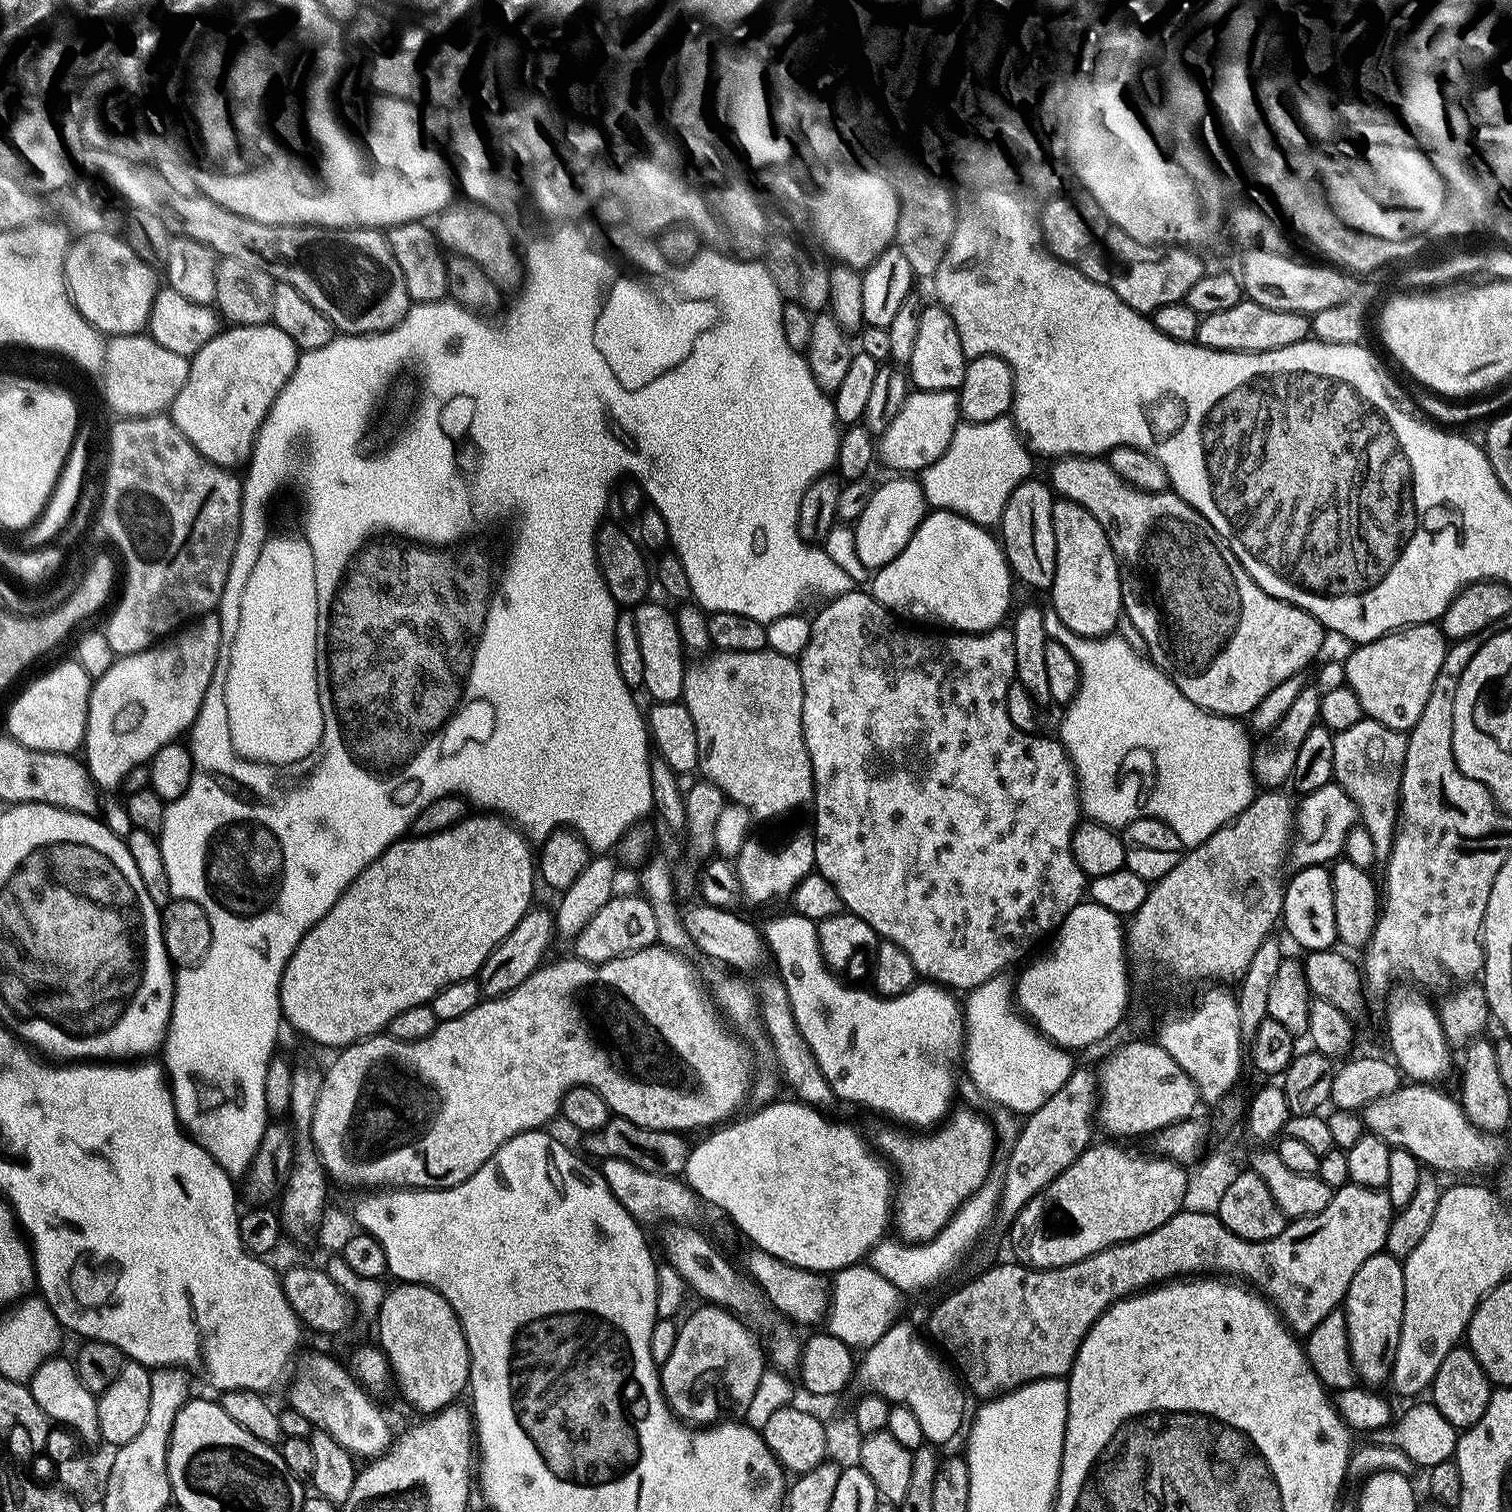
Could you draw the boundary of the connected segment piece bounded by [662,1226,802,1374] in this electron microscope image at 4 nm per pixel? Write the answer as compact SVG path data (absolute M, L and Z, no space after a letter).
M668 1226L662 1240L666 1264L673 1267L681 1275L687 1287L701 1296L701 1301L711 1302L721 1308L727 1308L733 1316L737 1316L743 1324L747 1324L757 1337L766 1345L766 1360L777 1372L792 1374L800 1367L801 1337L791 1332L793 1329L786 1323L775 1308L769 1304L764 1291L757 1286L755 1280L740 1274L739 1270L719 1252L702 1233L694 1226Z

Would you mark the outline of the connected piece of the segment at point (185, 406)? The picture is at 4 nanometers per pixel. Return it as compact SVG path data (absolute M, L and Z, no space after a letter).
M275 323L225 327L191 357L188 377L172 404L170 419L210 463L217 464L219 468L235 469L235 464L243 465L251 457L259 430L268 419L276 395L292 377L297 359L296 343Z

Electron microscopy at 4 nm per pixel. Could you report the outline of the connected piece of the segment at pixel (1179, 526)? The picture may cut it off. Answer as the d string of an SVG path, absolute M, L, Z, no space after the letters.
M1066 456L1055 461L1052 468L1052 480L1050 484L1061 497L1073 500L1080 504L1104 528L1104 533L1108 536L1113 552L1116 553L1116 562L1120 565L1120 603L1123 615L1126 620L1132 623L1132 628L1144 639L1144 644L1148 647L1146 651L1147 659L1151 660L1161 672L1167 674L1172 679L1174 686L1190 702L1194 702L1206 712L1214 712L1217 716L1230 716L1233 718L1244 718L1251 714L1259 703L1280 682L1285 682L1296 672L1303 672L1308 668L1307 664L1320 652L1320 647L1324 644L1326 629L1319 620L1315 620L1310 613L1304 612L1301 608L1296 608L1293 604L1287 604L1285 600L1276 600L1270 594L1266 594L1250 578L1250 574L1238 562L1238 558L1220 539L1220 535L1194 510L1181 496L1176 495L1171 490L1163 492L1143 492L1132 484L1125 484L1124 479L1114 471L1107 459L1094 456Z

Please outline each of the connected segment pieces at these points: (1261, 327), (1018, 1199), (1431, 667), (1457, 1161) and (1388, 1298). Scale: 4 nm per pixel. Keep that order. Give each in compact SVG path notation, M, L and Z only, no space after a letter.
M1244 298L1230 310L1218 310L1203 317L1196 340L1203 348L1212 348L1215 352L1269 352L1309 339L1308 324L1309 317L1301 313L1270 310Z
M1079 1067L1073 1069L1070 1078L1062 1084L1061 1089L1049 1101L1038 1106L1038 1110L1027 1113L1025 1120L1028 1121L1019 1125L1018 1131L1011 1141L1011 1143L1013 1142L1012 1153L1008 1156L1008 1169L1004 1172L1004 1181L999 1181L998 1184L998 1212L1001 1217L1004 1215L1005 1218L1011 1218L1018 1215L1021 1208L1026 1206L1026 1202L1030 1202L1030 1198L1034 1198L1034 1194L1038 1194L1043 1188L1050 1186L1050 1182L1054 1182L1054 1178L1058 1178L1062 1174L1062 1170L1069 1168L1093 1143L1092 1124L1094 1128L1094 1117L1098 1112L1098 1093L1097 1075L1093 1071L1091 1073Z
M1435 623L1408 625L1407 628L1385 633L1369 643L1357 645L1343 663L1345 683L1355 692L1367 719L1377 721L1388 729L1405 733L1411 731L1421 717L1433 690L1433 683L1444 664L1447 649L1448 642L1439 625Z
M1408 1082L1389 1096L1378 1098L1363 1109L1365 1129L1371 1135L1385 1140L1392 1148L1404 1148L1410 1154L1414 1154L1414 1158L1418 1158L1421 1165L1437 1173L1494 1171L1504 1156L1504 1144L1500 1141L1501 1137L1490 1132L1482 1132L1473 1126L1470 1118L1466 1118L1459 1099L1452 1097L1451 1100L1446 1093L1439 1092L1438 1088L1431 1083Z
M1385 1251L1366 1258L1358 1274L1354 1274L1350 1290L1346 1290L1342 1311L1350 1338L1350 1358L1356 1367L1357 1377L1368 1386L1387 1385L1392 1375L1392 1363L1398 1350L1404 1317L1403 1263Z

